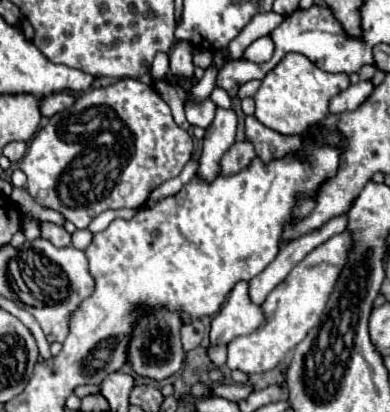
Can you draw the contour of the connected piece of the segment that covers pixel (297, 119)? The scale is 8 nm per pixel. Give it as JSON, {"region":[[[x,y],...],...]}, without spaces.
{"region":[[[286,54],[280,60],[280,64],[264,76],[262,86],[254,94],[254,116],[264,126],[280,134],[302,134],[308,130],[308,126],[322,122],[322,118],[328,114],[330,98],[346,90],[348,86],[348,74],[324,72],[318,66],[314,66],[314,62],[310,62],[304,54]]]}

